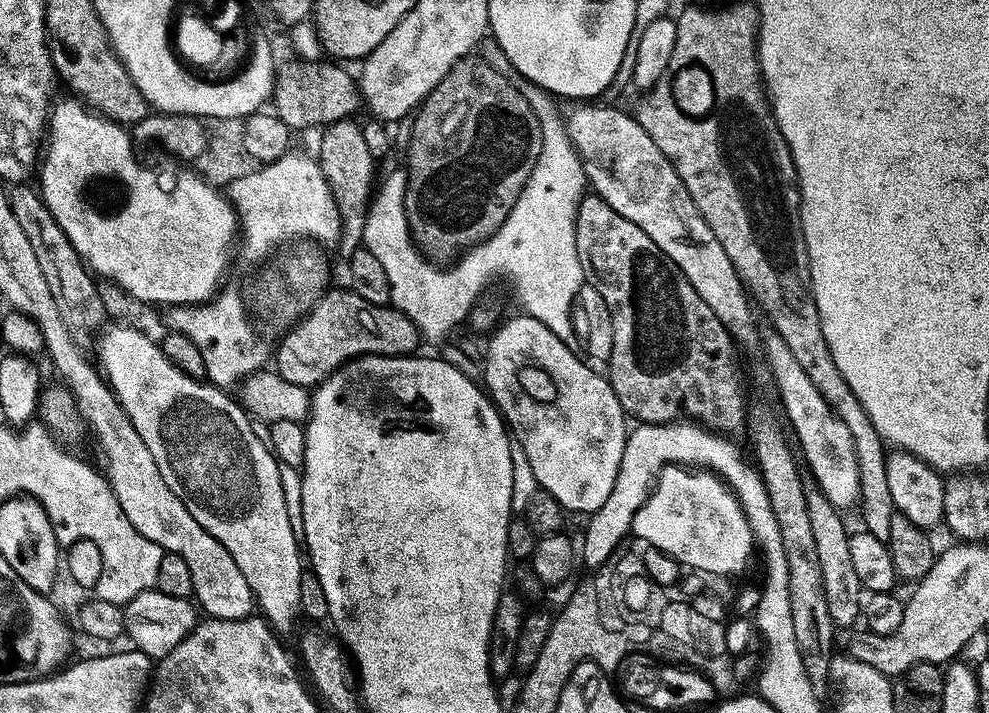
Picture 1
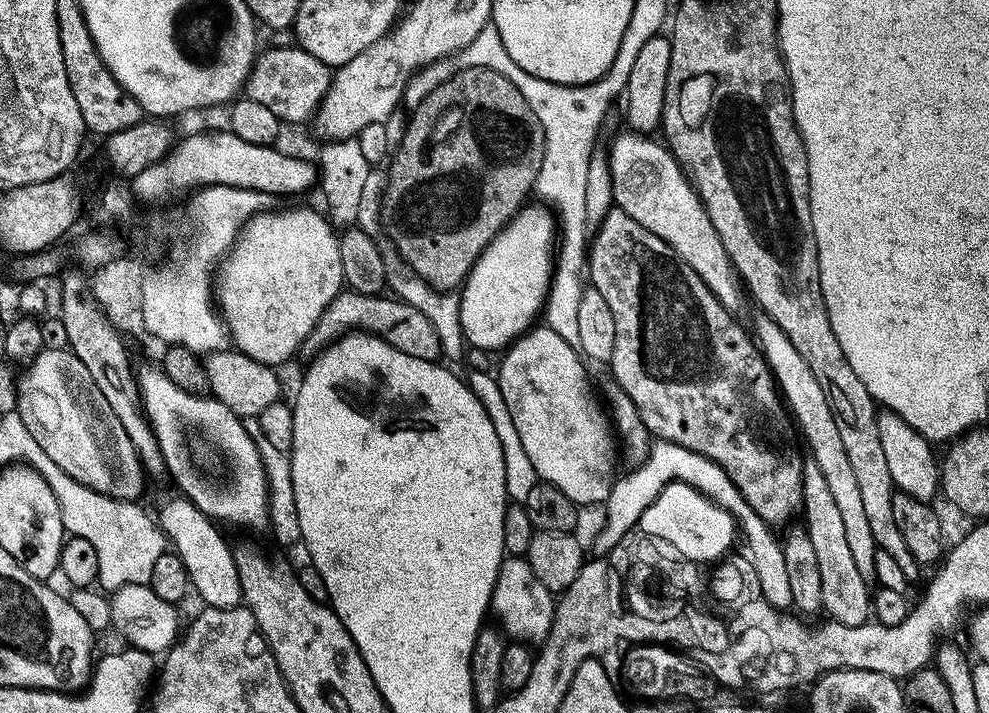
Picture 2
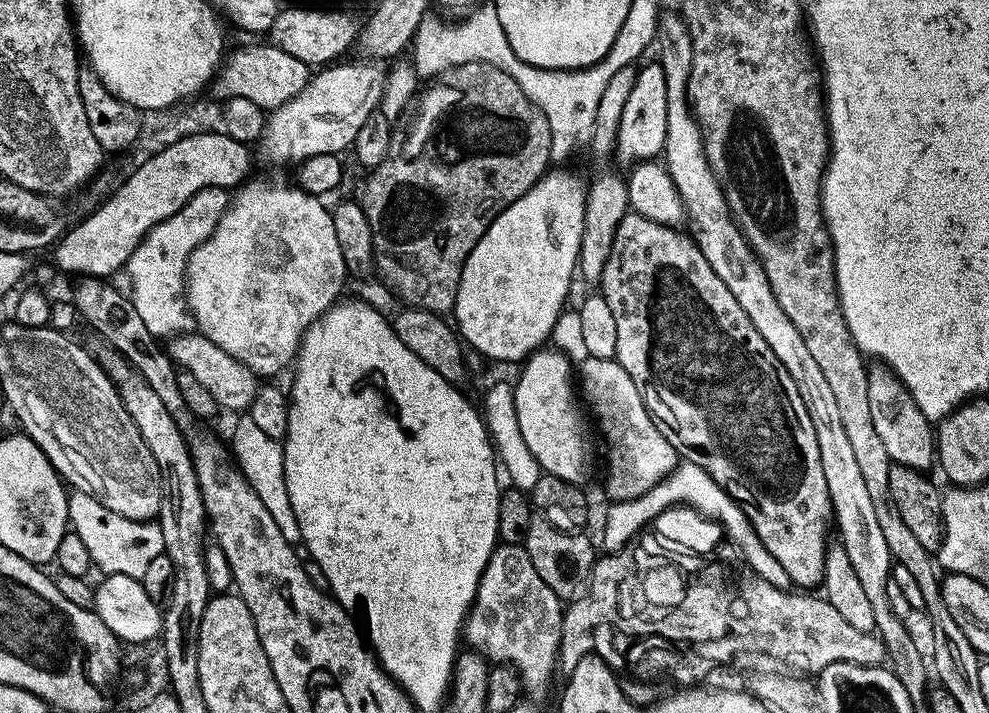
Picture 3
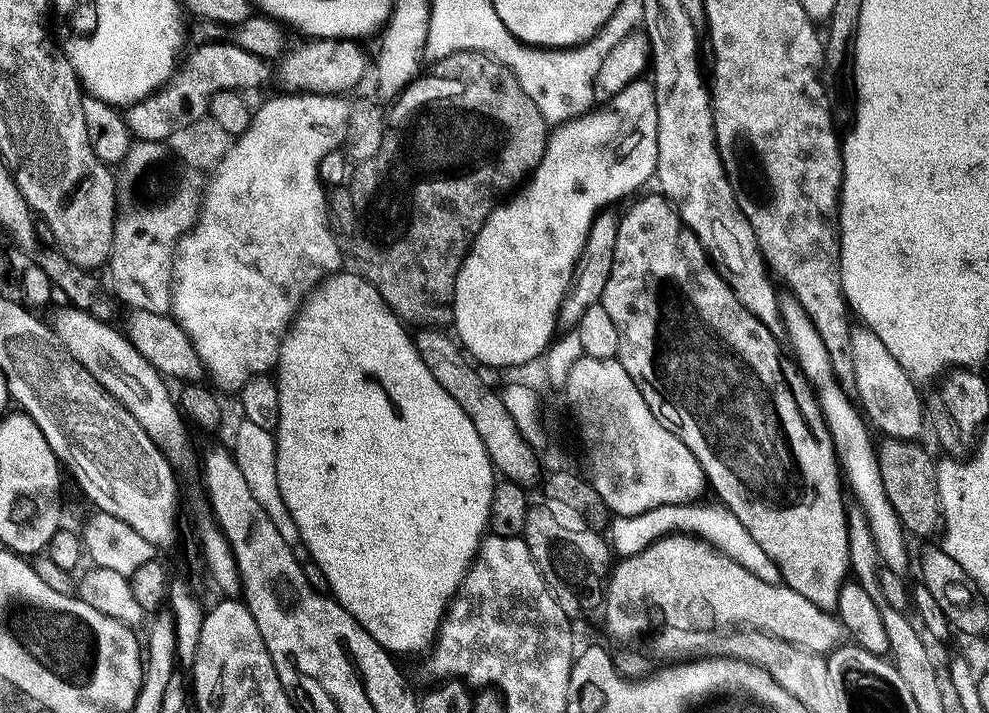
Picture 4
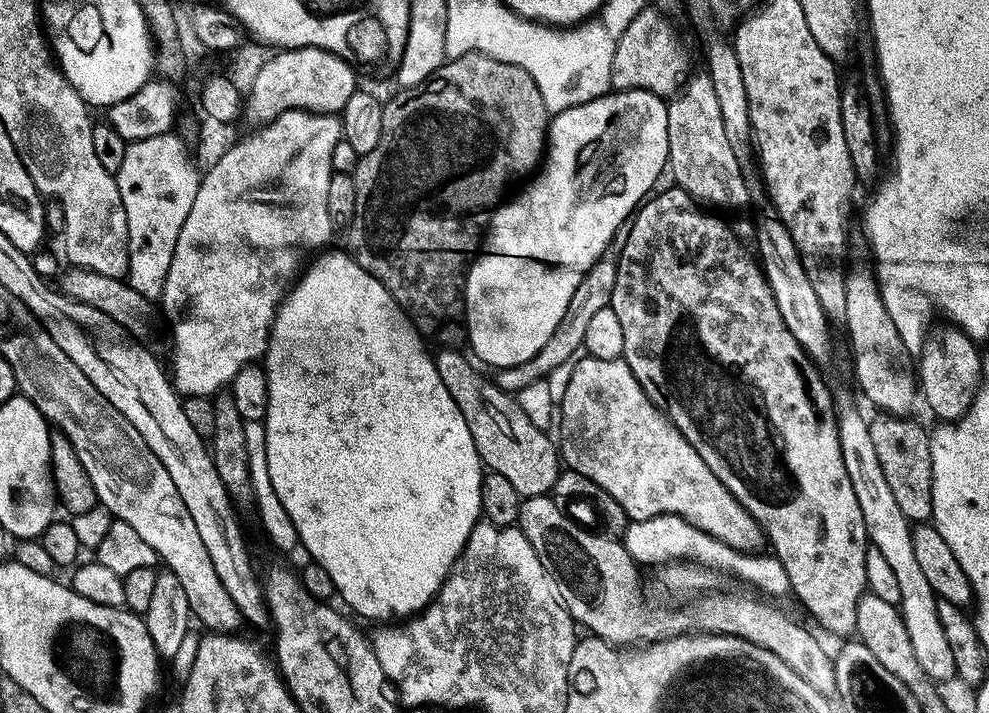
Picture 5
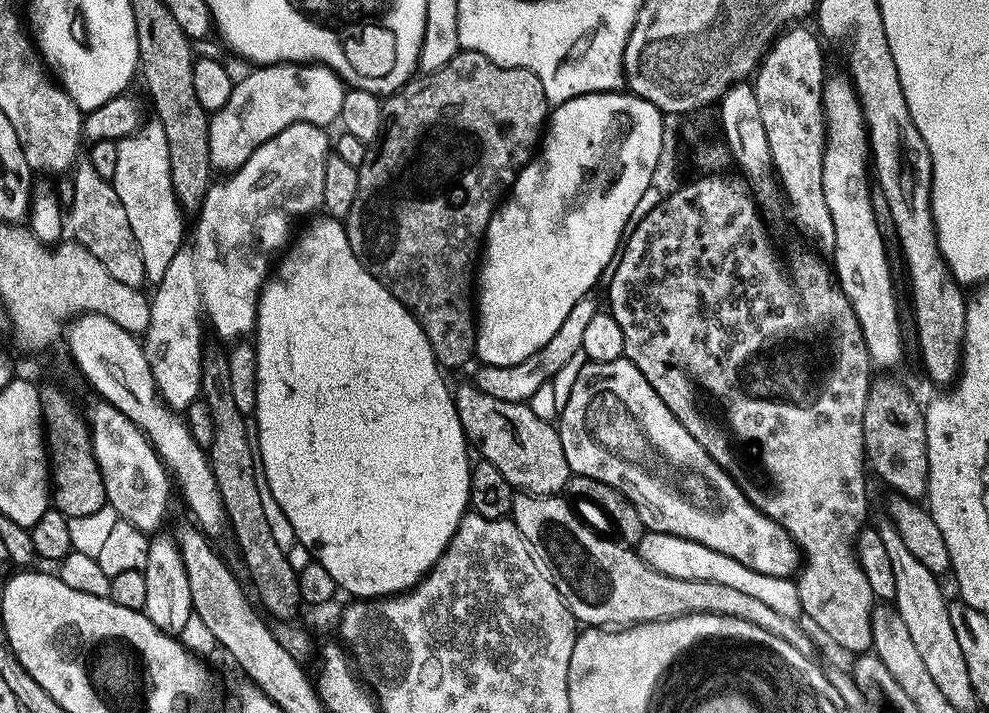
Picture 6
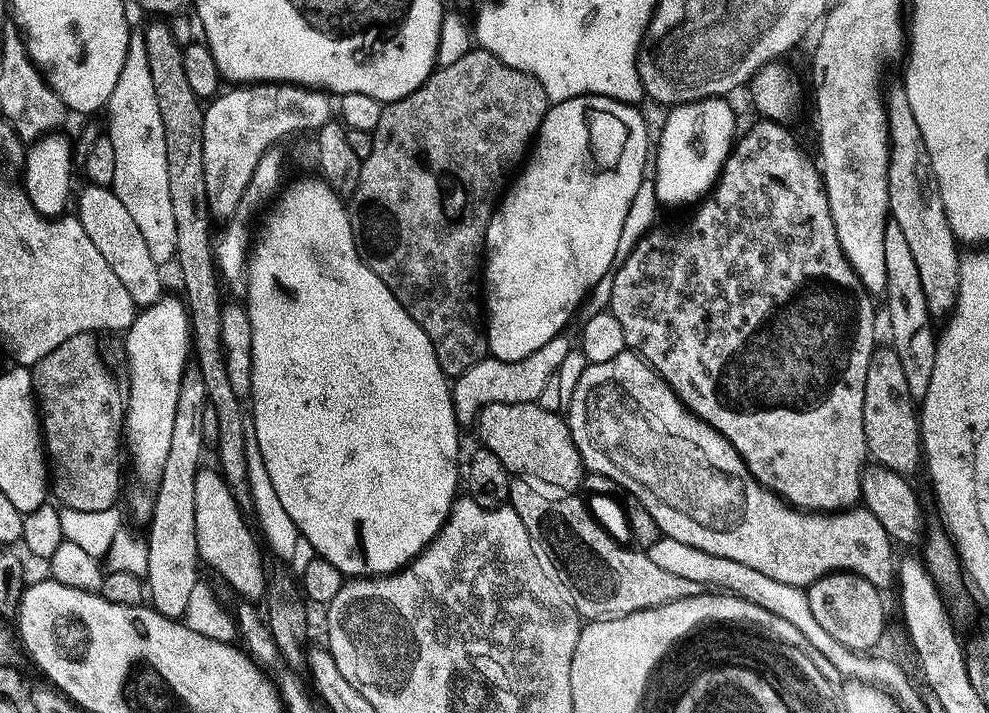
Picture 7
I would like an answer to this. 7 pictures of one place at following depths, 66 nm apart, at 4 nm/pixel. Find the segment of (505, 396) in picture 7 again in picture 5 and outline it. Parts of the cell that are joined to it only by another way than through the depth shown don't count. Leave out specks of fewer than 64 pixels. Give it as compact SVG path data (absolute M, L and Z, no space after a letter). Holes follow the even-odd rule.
M609 254L600 259L594 266L594 270L590 270L590 274L586 274L582 286L578 286L578 290L574 290L574 298L570 302L570 310L566 314L566 318L558 326L554 338L550 338L550 342L546 342L544 349L533 360L522 366L505 368L495 373L496 384L503 392L518 394L534 382L548 380L551 372L558 371L576 351L579 353L583 349L592 319L602 310L612 307L614 286L618 282L619 269L620 266L615 255Z

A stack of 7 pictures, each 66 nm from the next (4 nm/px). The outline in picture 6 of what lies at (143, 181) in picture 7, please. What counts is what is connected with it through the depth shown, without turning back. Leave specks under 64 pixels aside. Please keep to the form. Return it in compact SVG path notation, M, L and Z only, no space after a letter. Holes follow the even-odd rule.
M159 123L150 124L119 141L118 174L114 187L118 198L122 198L122 206L126 206L130 226L134 226L134 238L142 254L142 266L146 266L145 281L158 286L166 278L170 262L186 243L186 216L174 190L170 172L170 142L166 142L166 130L162 130Z

